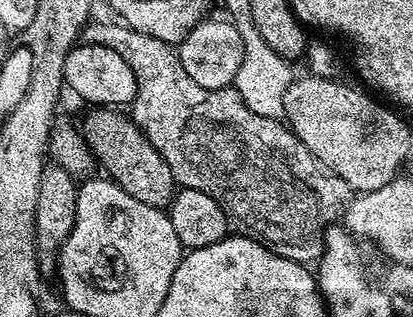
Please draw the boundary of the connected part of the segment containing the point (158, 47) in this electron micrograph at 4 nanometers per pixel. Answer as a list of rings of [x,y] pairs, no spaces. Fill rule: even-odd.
[[[89,21],[85,25],[82,32],[83,42],[90,45],[106,45],[106,49],[114,49],[114,53],[120,54],[126,61],[126,65],[130,65],[130,69],[136,78],[136,97],[130,104],[130,118],[149,139],[150,145],[162,155],[166,164],[170,165],[170,170],[177,184],[180,187],[198,189],[198,193],[206,193],[206,197],[214,197],[214,201],[218,201],[218,205],[222,205],[222,209],[228,214],[229,224],[247,239],[253,239],[255,243],[261,243],[267,251],[278,253],[278,257],[286,257],[290,261],[298,261],[305,265],[315,264],[324,254],[324,235],[329,227],[337,222],[338,213],[343,212],[344,208],[354,198],[352,187],[346,185],[346,181],[336,178],[336,175],[330,169],[326,169],[326,165],[322,165],[322,161],[318,161],[318,157],[314,157],[314,153],[310,153],[310,149],[306,149],[306,145],[302,145],[302,141],[292,132],[291,127],[285,125],[279,119],[259,116],[258,113],[254,113],[254,110],[248,108],[246,101],[239,95],[234,86],[223,87],[222,89],[202,89],[202,85],[198,85],[198,81],[194,81],[186,73],[177,48],[173,44],[158,41],[158,37],[150,37],[147,33],[138,33],[119,21],[111,21],[112,23],[96,22]]]

